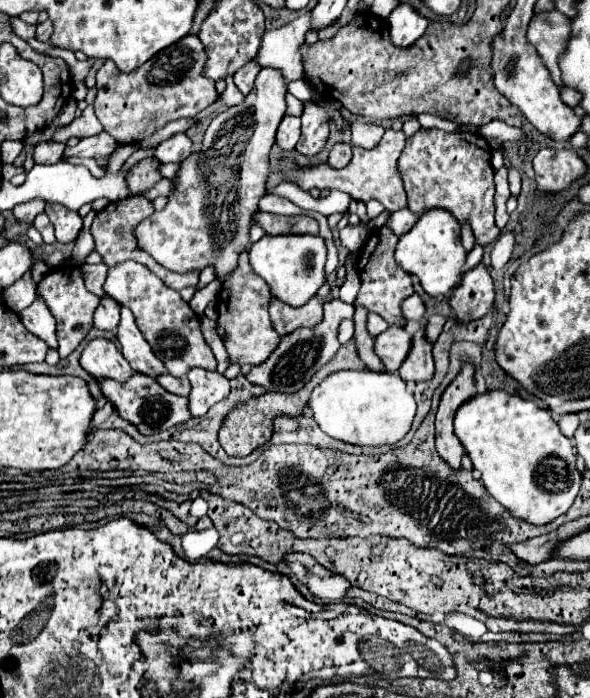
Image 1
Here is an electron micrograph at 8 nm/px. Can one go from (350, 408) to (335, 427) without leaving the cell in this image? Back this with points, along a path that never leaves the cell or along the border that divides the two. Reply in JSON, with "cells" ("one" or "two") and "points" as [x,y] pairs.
{"cells":"one","points":[[341,417]]}

